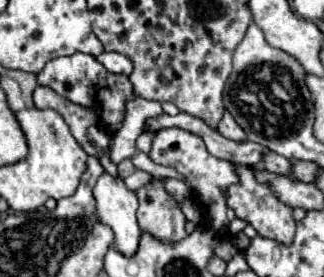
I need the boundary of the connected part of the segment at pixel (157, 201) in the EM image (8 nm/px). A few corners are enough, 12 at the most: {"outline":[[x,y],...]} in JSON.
{"outline":[[153,176],[135,194],[141,230],[167,242],[187,236],[185,214]]}

